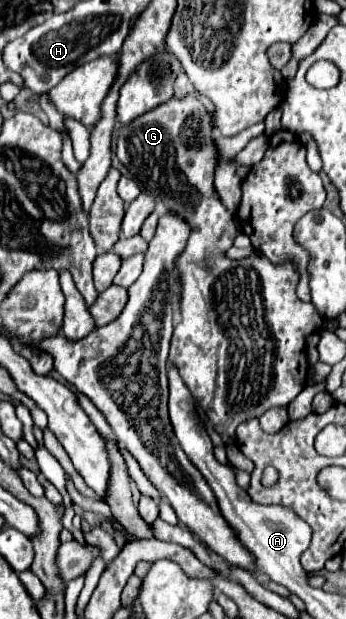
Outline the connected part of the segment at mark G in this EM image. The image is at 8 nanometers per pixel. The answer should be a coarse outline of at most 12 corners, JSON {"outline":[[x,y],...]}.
{"outline":[[170,98],[116,156],[190,226],[170,360],[224,442],[286,408],[322,326],[238,266],[212,116]]}

